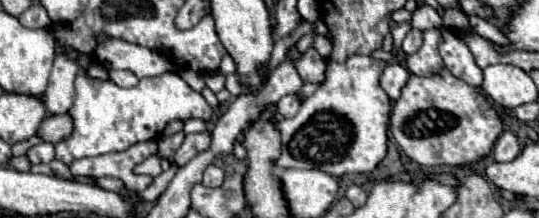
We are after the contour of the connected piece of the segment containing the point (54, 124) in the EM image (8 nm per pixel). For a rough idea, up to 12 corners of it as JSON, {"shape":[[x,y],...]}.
{"shape":[[68,114],[44,118],[36,136],[42,142],[72,134]]}

